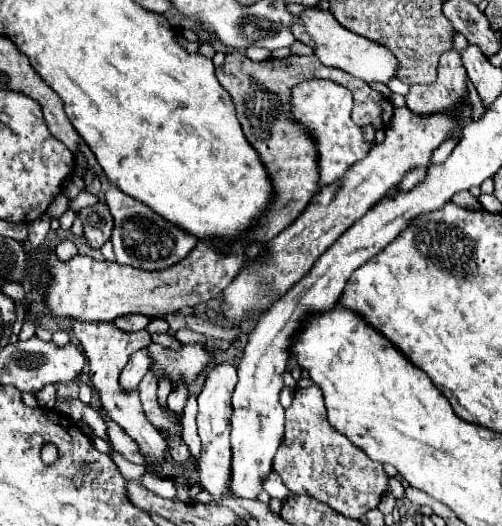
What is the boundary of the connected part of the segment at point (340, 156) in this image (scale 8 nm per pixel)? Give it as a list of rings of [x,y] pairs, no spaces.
[[[311,79],[303,81],[293,89],[293,117],[303,123],[319,143],[319,171],[321,185],[339,179],[355,161],[361,161],[371,149],[369,143],[363,141],[361,129],[351,119],[353,97],[349,89],[337,85],[327,79]]]

